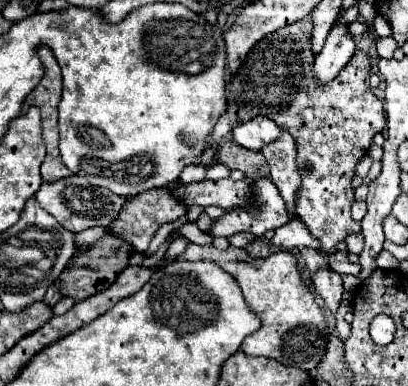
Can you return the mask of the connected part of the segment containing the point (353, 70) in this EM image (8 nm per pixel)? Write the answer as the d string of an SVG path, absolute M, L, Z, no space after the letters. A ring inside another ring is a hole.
M303 17L255 43L239 71L229 77L227 111L219 117L213 133L207 137L209 147L203 151L197 165L207 165L231 129L257 115L267 115L277 125L289 129L297 143L297 165L303 167L297 215L319 241L319 253L329 257L337 251L339 241L361 231L361 223L351 217L351 181L355 177L357 161L373 143L373 135L385 129L385 109L367 85L371 59L365 51L357 51L331 83L317 85L311 73L313 53L309 33L311 19ZM307 163L311 169L307 169Z

